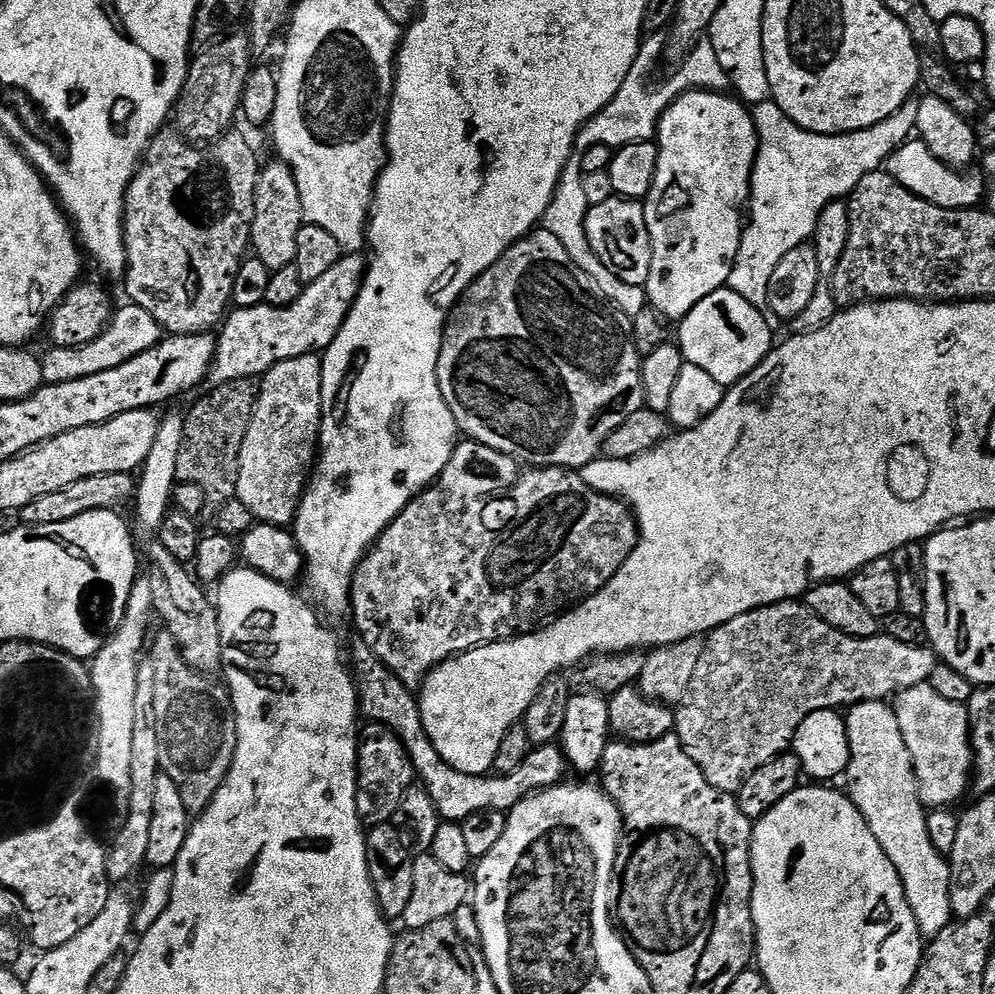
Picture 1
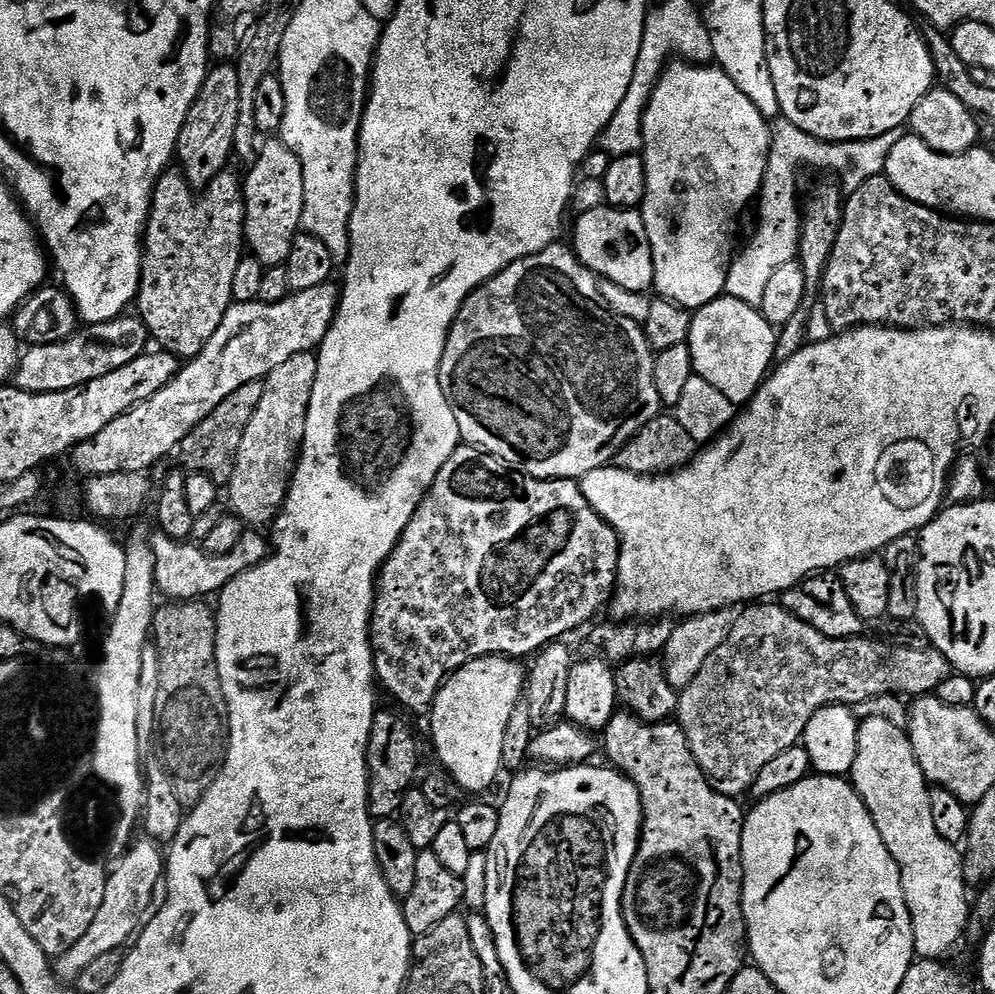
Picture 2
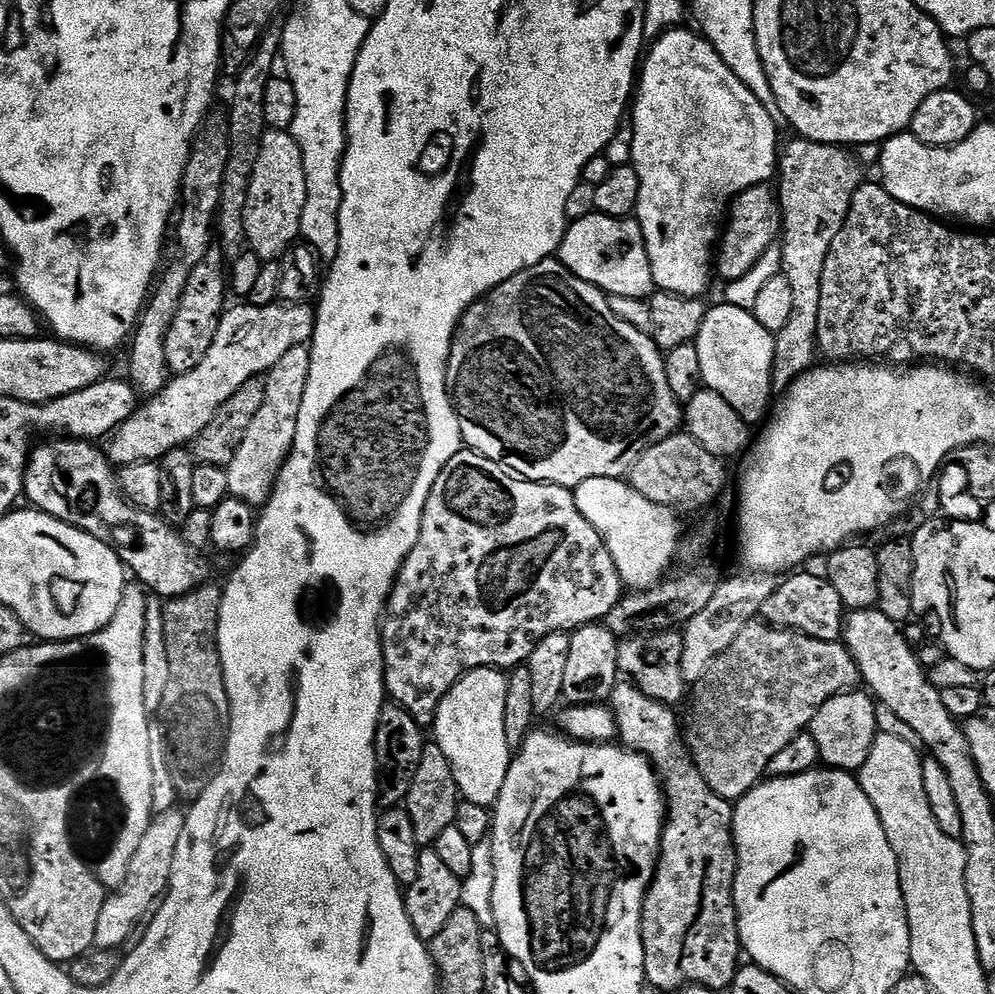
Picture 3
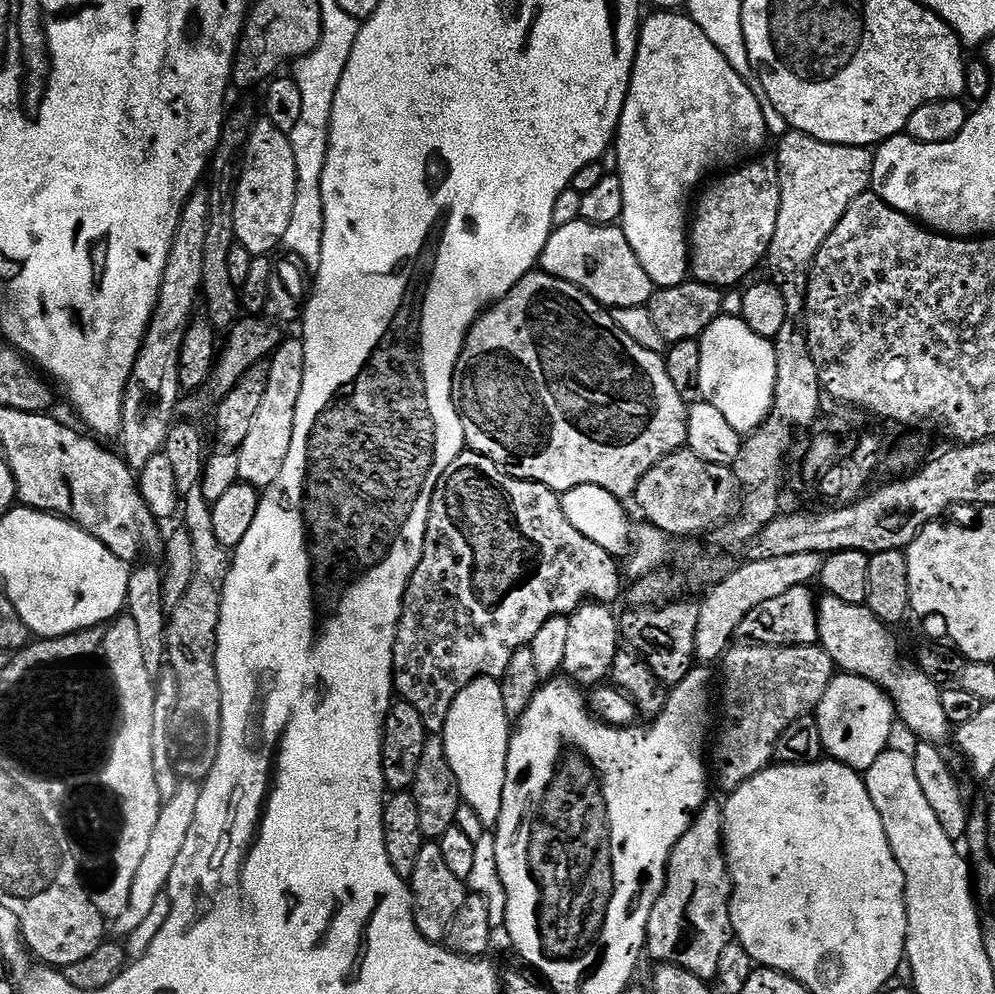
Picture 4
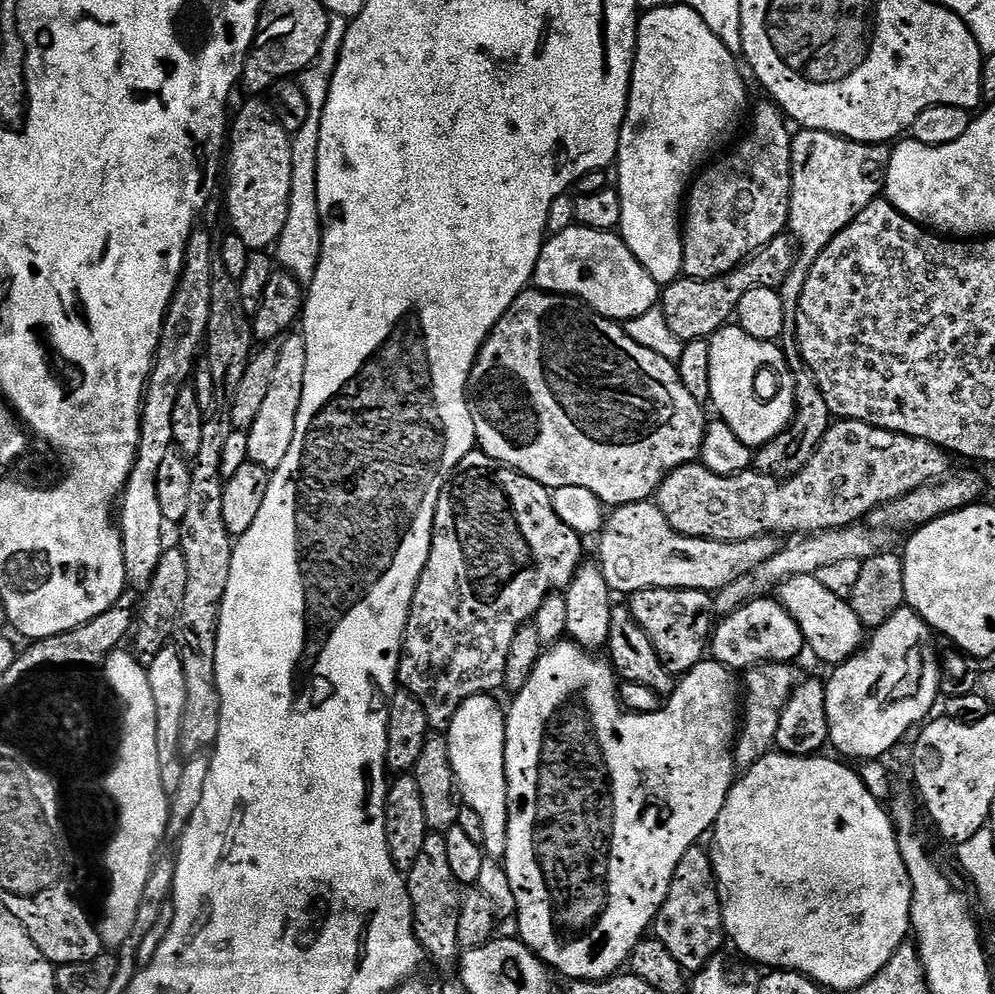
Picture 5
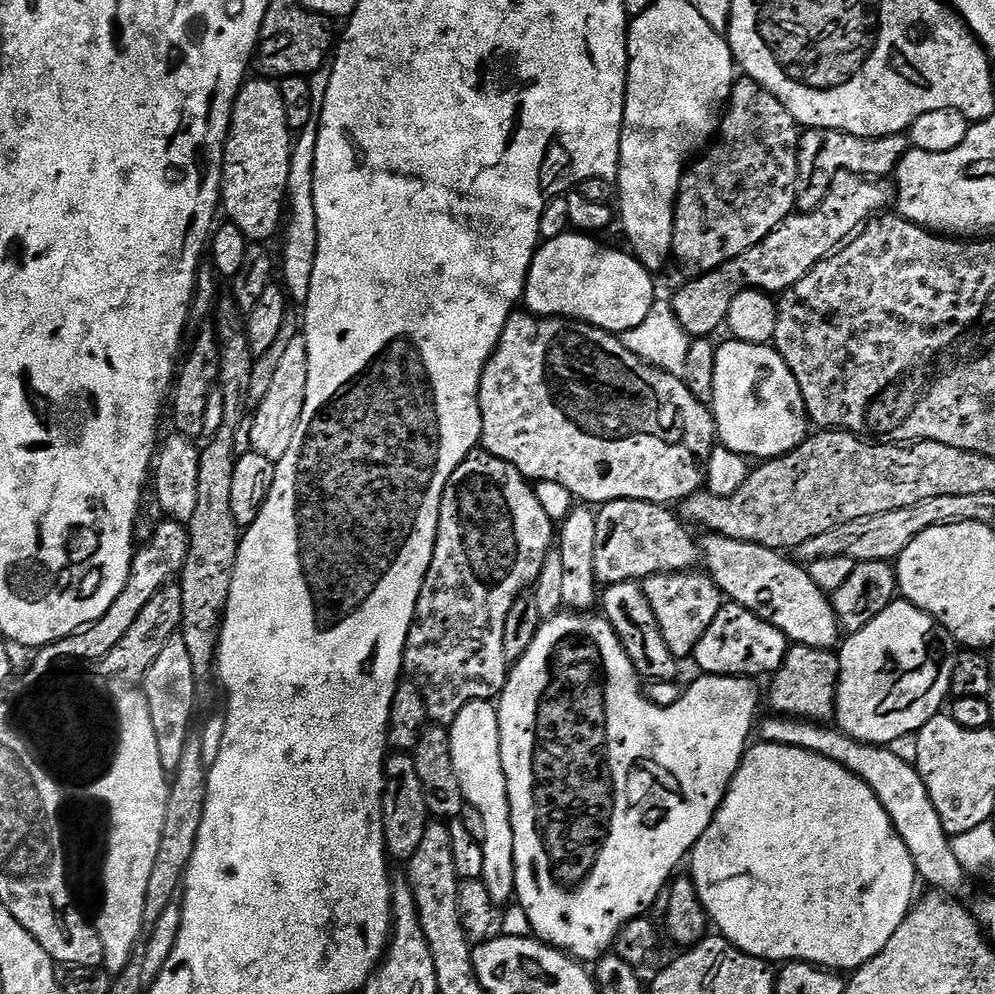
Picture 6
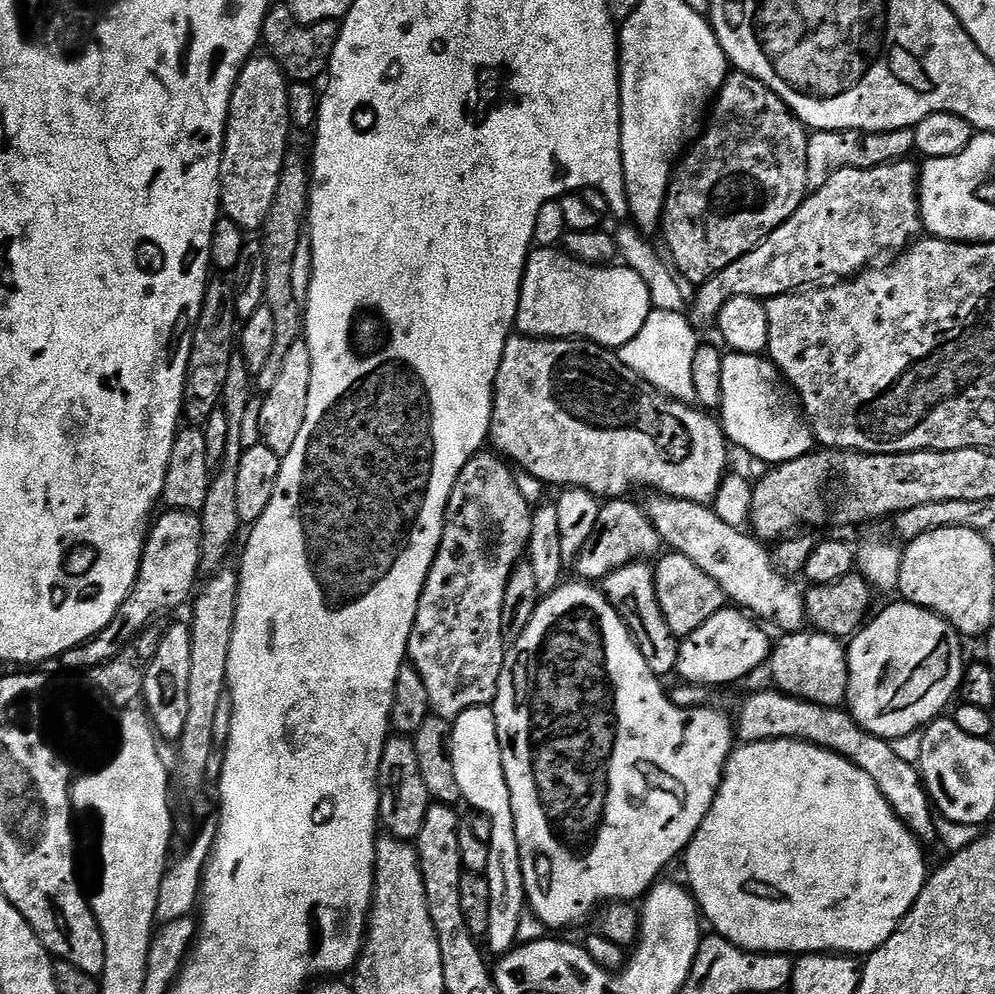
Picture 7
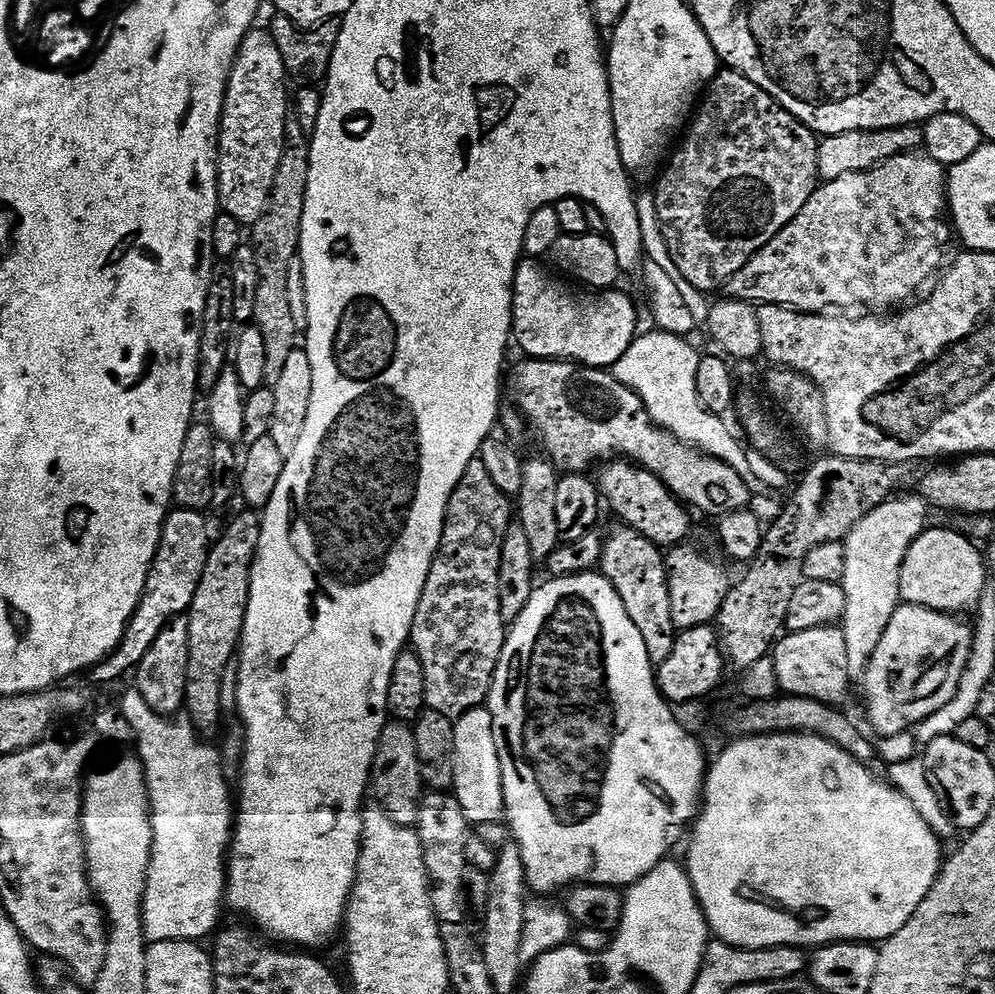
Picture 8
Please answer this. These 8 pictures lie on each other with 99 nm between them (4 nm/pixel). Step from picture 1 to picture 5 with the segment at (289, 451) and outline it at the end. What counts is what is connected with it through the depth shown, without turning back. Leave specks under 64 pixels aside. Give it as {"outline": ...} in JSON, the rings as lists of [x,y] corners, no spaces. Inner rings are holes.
{"outline":[[[285,335],[280,340],[278,363],[270,378],[270,391],[262,401],[258,418],[254,418],[251,428],[246,432],[249,440],[249,461],[262,466],[269,474],[282,466],[282,458],[286,458],[286,453],[290,451],[290,442],[294,442],[294,426],[298,418],[298,406],[302,406],[302,386],[306,382],[306,342],[303,335],[292,335]]]}

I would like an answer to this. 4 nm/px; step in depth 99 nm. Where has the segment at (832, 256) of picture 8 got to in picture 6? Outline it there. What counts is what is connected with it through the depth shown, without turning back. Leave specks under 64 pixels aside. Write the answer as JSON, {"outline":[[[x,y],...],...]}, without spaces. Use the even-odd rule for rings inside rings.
{"outline":[[[839,172],[832,180],[826,198],[814,211],[797,211],[786,217],[766,239],[758,242],[758,246],[746,250],[746,254],[738,254],[738,258],[718,266],[713,272],[688,278],[692,280],[686,281],[670,296],[674,317],[690,338],[715,337],[715,332],[725,327],[730,302],[734,302],[738,294],[753,290],[782,294],[806,278],[818,262],[851,240],[869,220],[891,209],[895,199],[896,189],[887,179],[868,179],[852,172]]]}

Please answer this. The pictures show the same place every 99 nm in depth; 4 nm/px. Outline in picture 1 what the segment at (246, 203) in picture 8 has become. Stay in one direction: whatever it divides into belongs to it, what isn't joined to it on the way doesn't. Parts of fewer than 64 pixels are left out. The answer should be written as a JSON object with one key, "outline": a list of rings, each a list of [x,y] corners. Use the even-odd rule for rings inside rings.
{"outline":[[[283,162],[275,163],[265,163],[260,169],[250,241],[255,259],[266,262],[266,266],[273,273],[295,264],[298,254],[298,230],[305,223],[302,198],[298,194],[298,182],[294,178],[292,167]]]}

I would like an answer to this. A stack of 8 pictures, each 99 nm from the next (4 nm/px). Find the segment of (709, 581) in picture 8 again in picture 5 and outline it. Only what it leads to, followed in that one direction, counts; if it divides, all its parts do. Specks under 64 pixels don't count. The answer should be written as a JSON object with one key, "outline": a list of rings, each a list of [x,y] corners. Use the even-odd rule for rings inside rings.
{"outline":[[[647,588],[631,593],[626,607],[646,630],[658,658],[673,674],[686,674],[705,659],[714,627],[714,600],[709,593],[685,588]]]}

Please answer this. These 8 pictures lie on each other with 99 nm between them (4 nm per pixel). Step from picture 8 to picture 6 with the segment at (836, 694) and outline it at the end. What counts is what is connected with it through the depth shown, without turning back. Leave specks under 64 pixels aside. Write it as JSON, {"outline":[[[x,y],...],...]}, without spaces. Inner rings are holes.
{"outline":[[[805,644],[789,647],[782,666],[771,677],[772,689],[767,689],[766,700],[772,703],[771,711],[794,720],[813,720],[816,724],[828,724],[836,714],[836,691],[840,681],[840,658],[835,651],[826,648],[811,648]]]}

